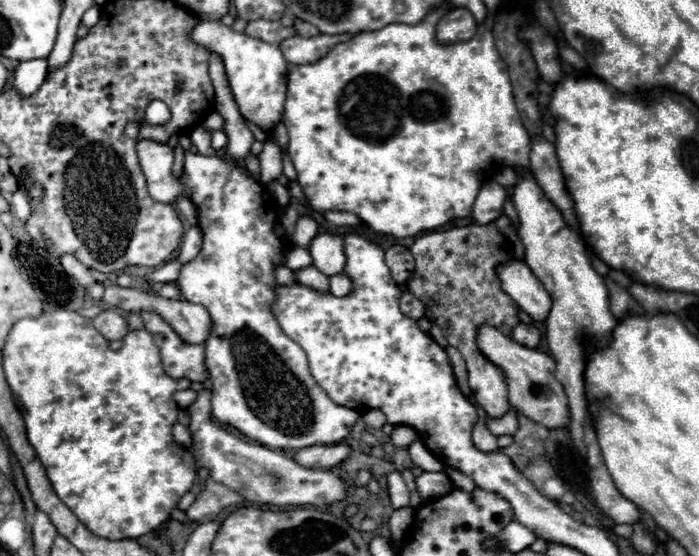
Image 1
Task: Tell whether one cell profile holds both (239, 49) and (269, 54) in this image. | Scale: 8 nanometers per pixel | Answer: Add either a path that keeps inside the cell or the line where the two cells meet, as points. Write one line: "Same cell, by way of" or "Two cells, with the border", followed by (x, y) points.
Same cell, by way of (266, 55)

